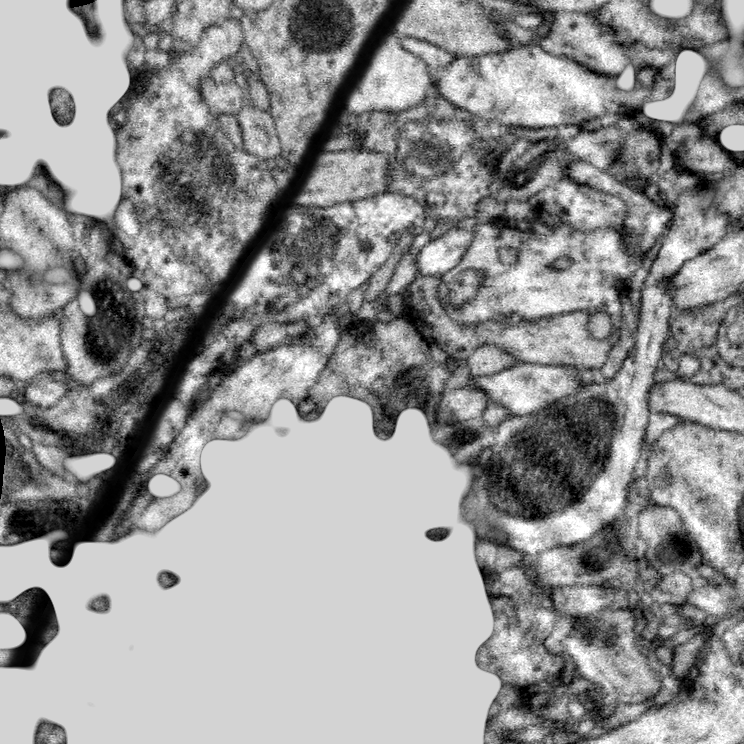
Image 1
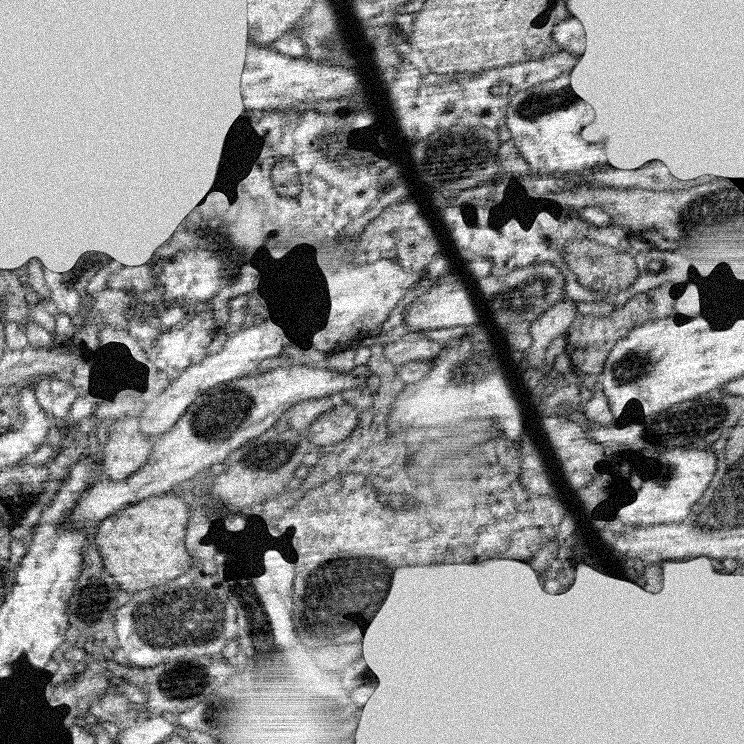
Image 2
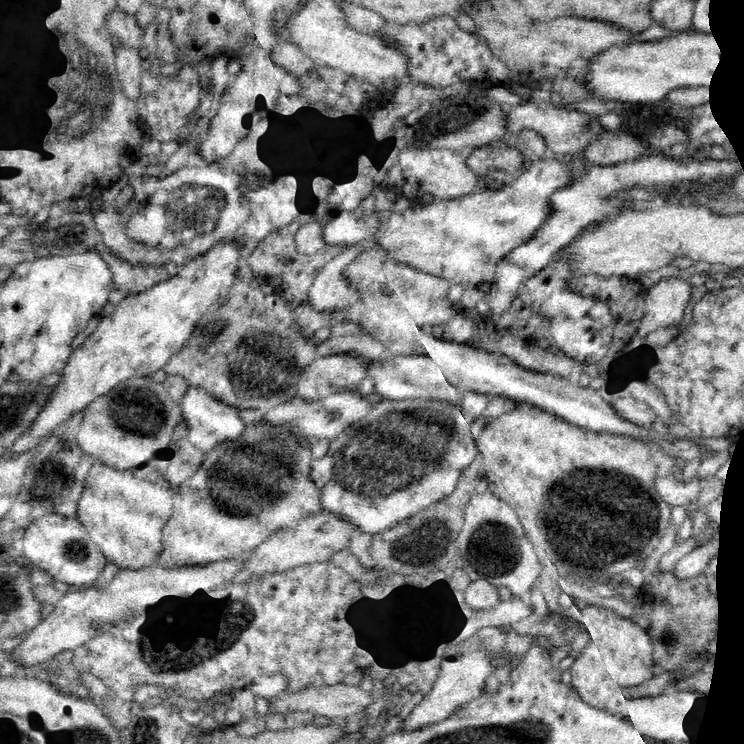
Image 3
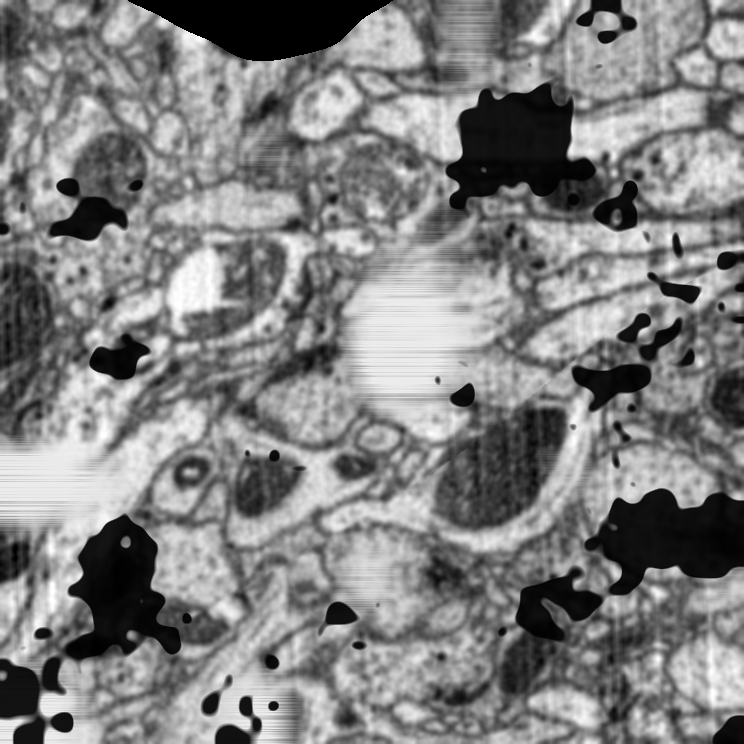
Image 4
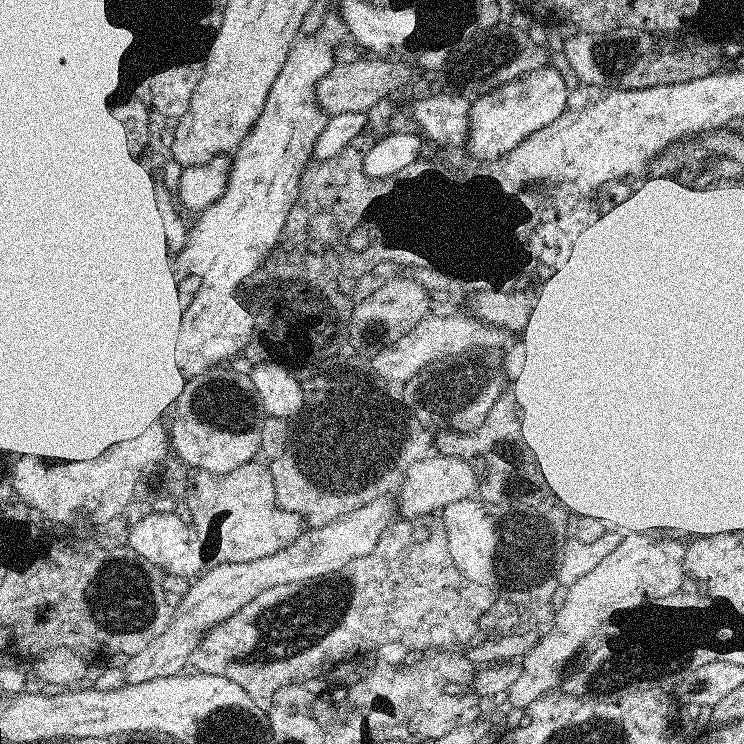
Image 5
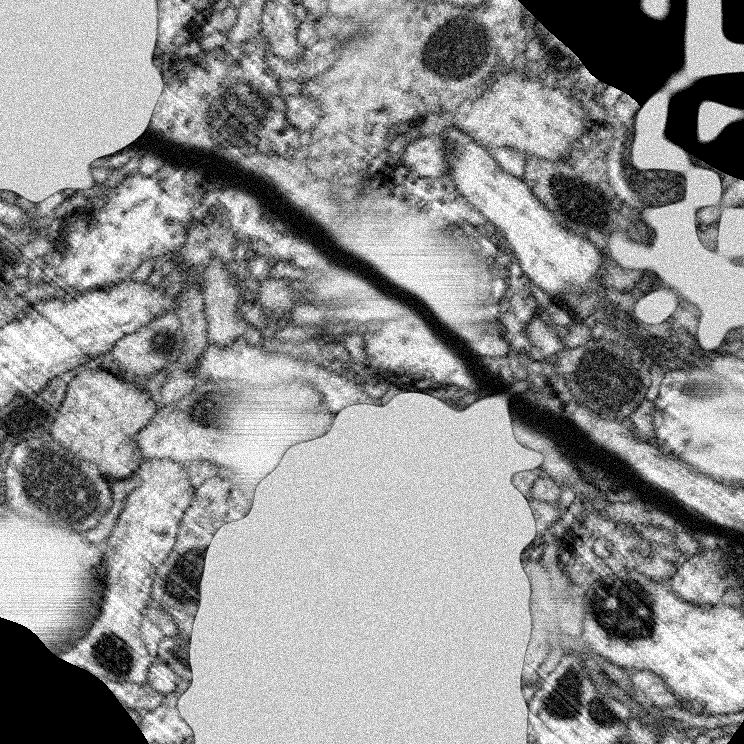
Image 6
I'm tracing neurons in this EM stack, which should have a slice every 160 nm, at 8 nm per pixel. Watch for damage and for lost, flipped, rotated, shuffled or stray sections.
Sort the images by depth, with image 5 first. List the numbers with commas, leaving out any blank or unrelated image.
5, 3, 1, 4, 6, 2

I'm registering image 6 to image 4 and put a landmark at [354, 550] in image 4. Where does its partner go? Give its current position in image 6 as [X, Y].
[218, 517]

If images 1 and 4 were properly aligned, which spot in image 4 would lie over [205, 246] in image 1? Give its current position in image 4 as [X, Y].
[114, 239]

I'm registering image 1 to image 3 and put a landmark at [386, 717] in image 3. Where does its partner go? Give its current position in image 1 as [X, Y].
[588, 731]

